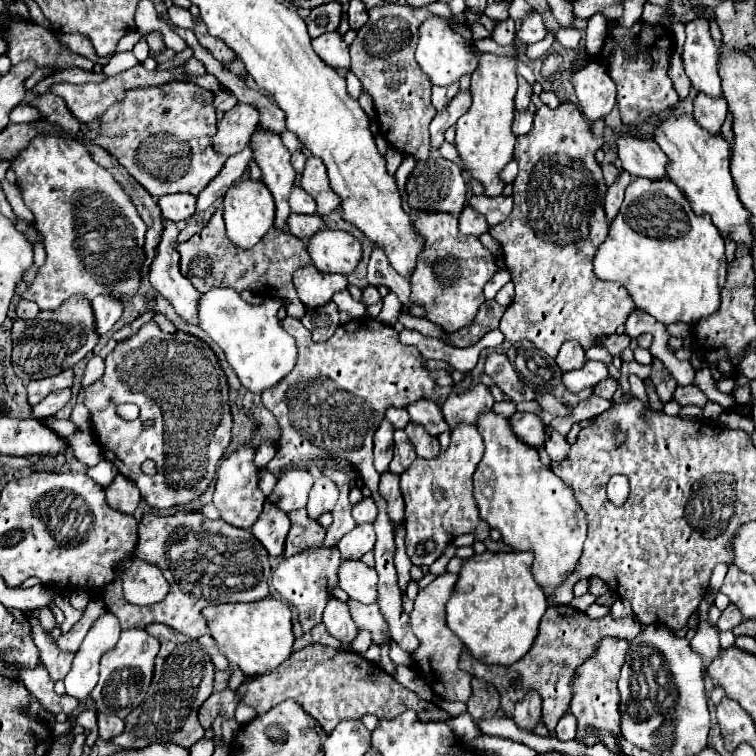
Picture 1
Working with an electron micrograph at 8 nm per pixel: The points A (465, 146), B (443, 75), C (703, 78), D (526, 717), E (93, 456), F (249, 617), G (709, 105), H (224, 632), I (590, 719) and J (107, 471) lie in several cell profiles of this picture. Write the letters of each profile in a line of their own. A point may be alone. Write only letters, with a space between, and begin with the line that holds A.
A
B
C
D
E
F H
G
I
J

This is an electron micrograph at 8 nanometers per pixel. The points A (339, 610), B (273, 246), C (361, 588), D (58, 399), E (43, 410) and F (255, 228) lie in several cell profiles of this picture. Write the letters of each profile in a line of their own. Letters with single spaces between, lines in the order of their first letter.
A
B
C
D E
F

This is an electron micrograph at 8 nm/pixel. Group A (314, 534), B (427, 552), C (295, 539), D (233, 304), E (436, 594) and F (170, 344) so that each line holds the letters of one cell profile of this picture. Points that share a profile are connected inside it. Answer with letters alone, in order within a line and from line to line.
A C
B
D
E
F

